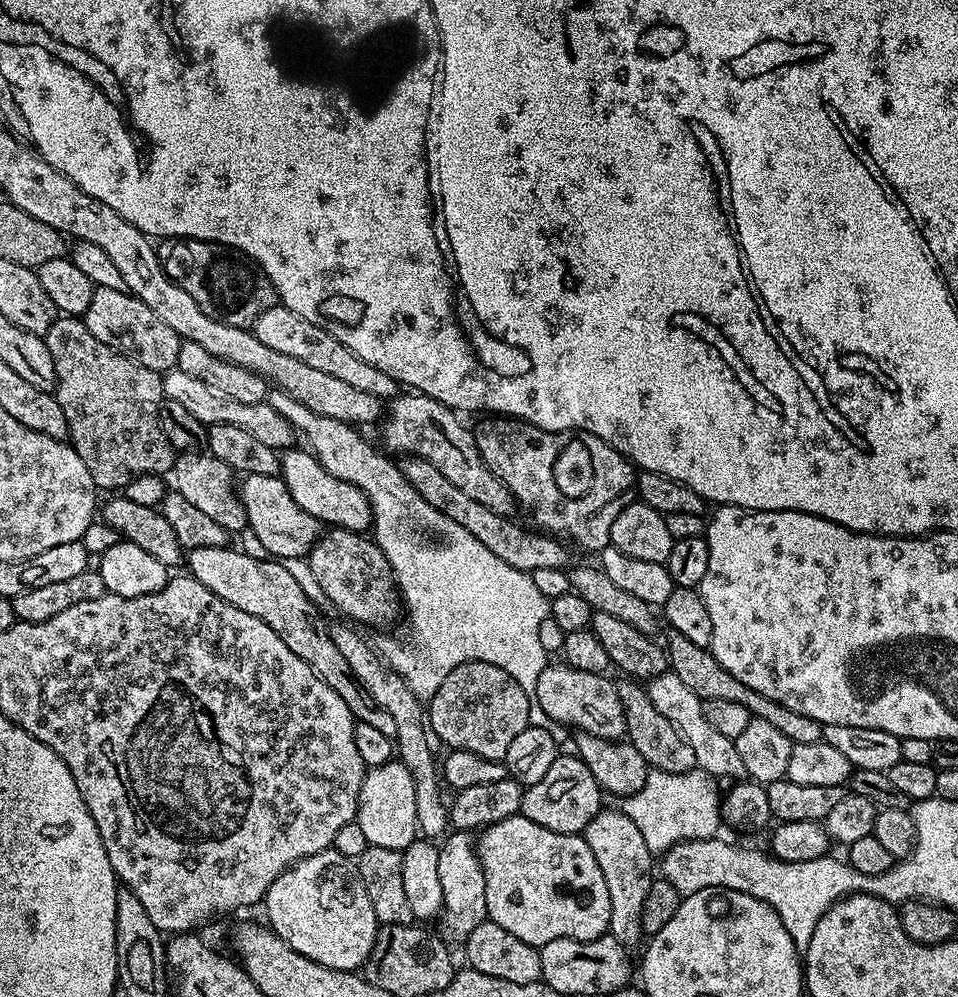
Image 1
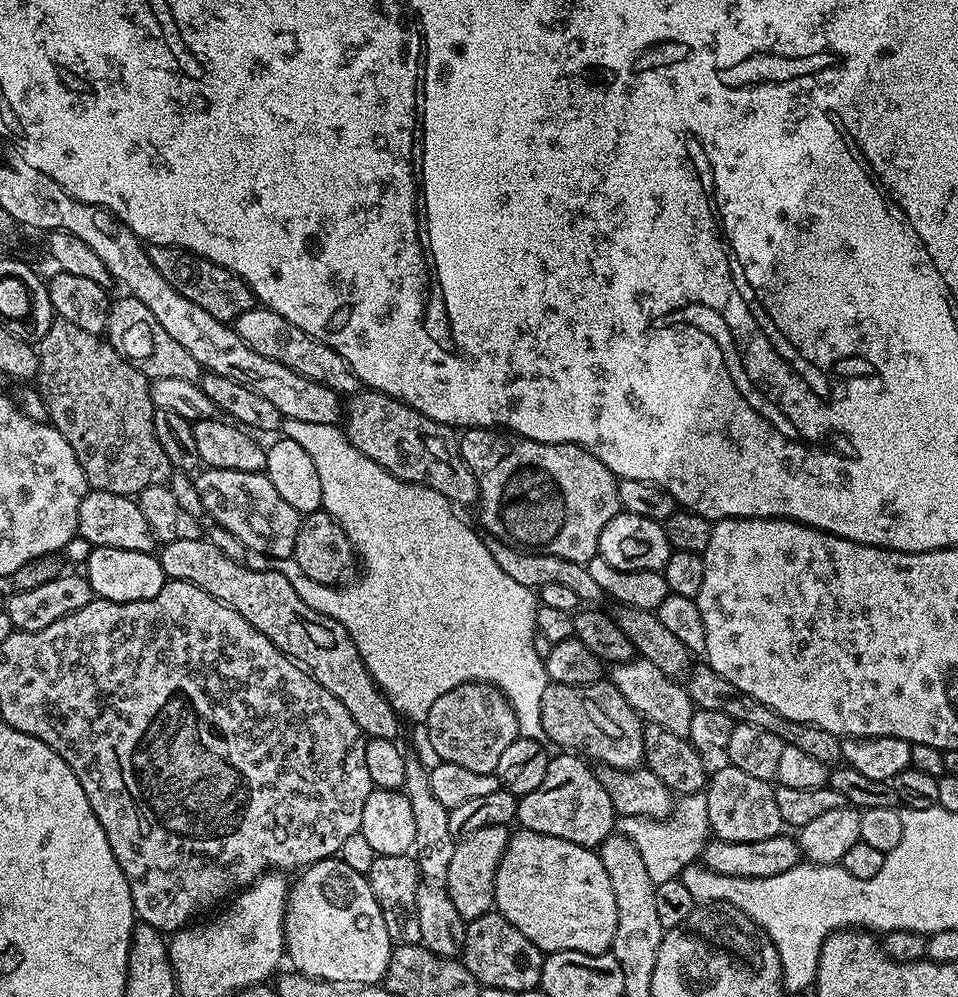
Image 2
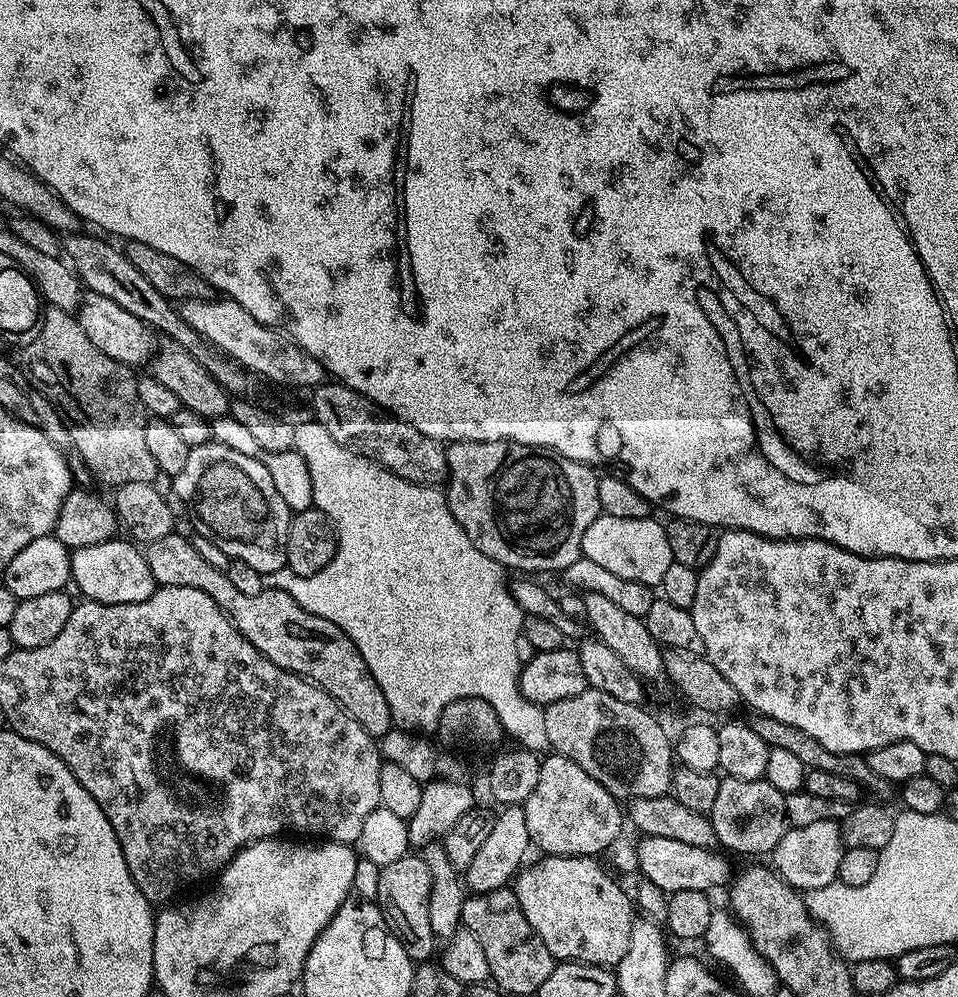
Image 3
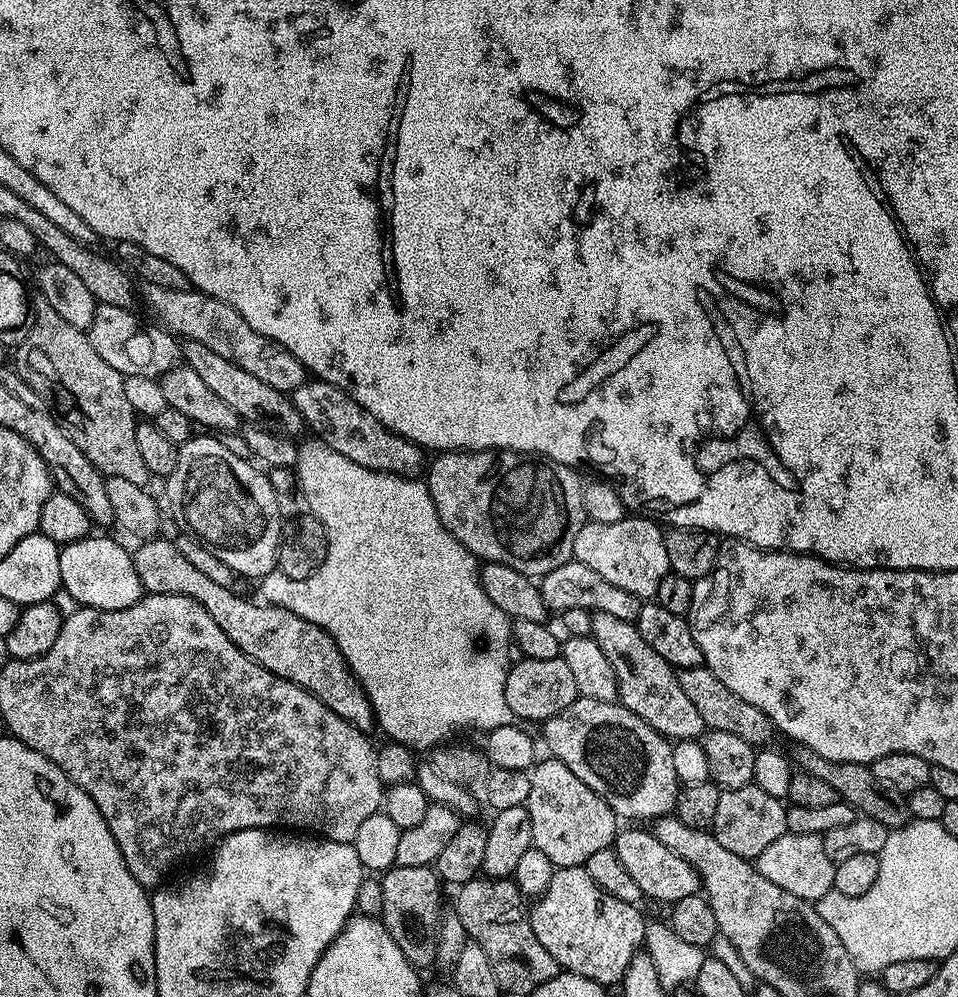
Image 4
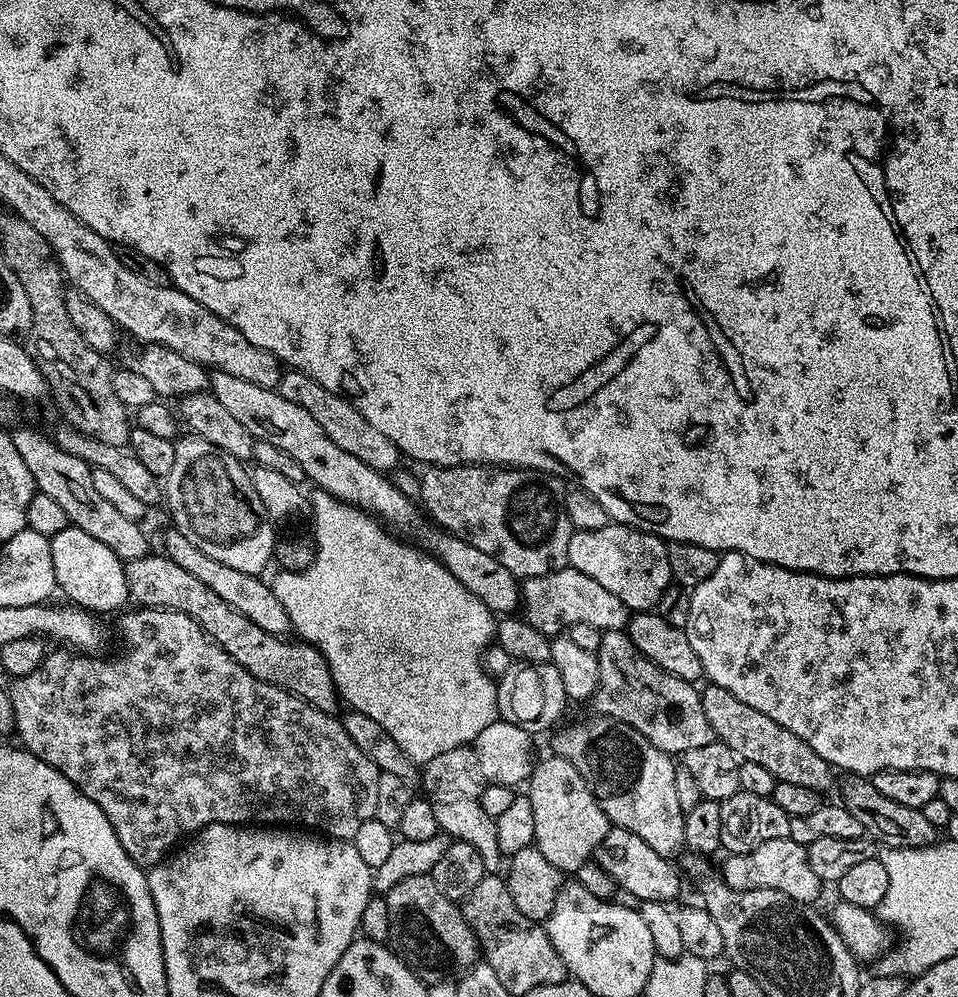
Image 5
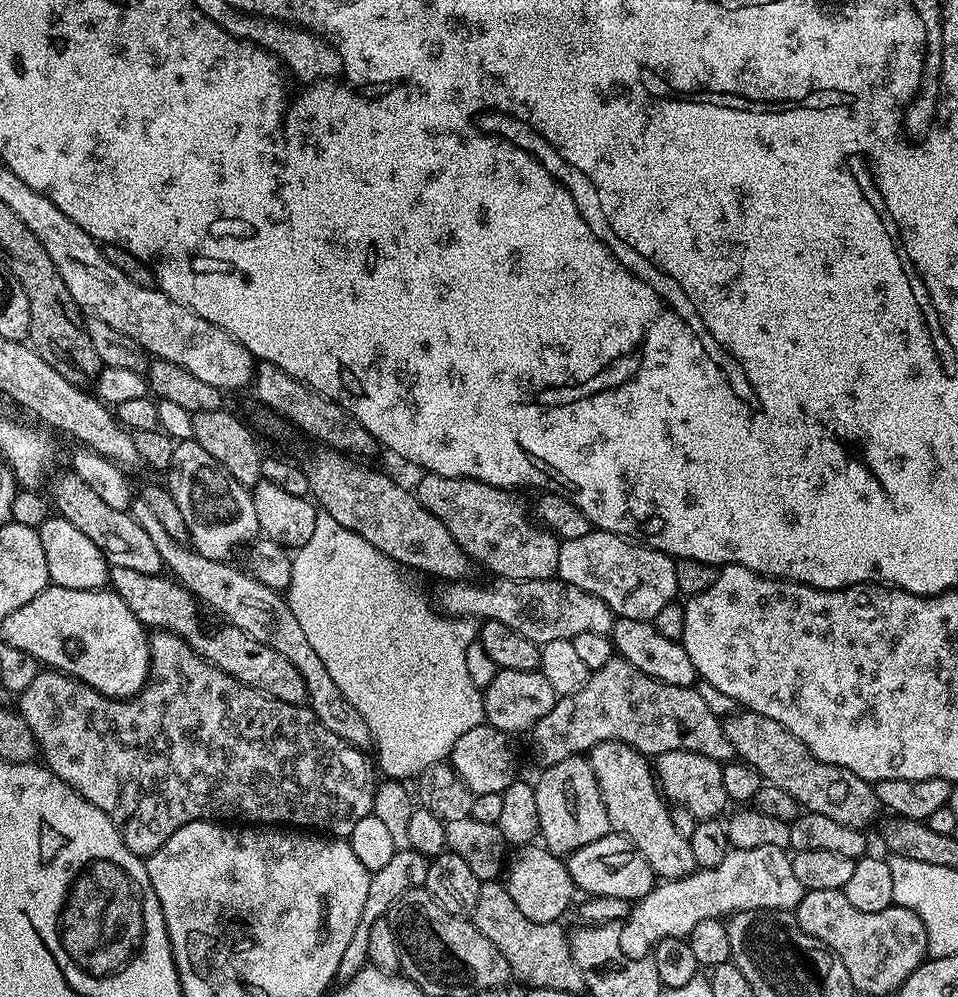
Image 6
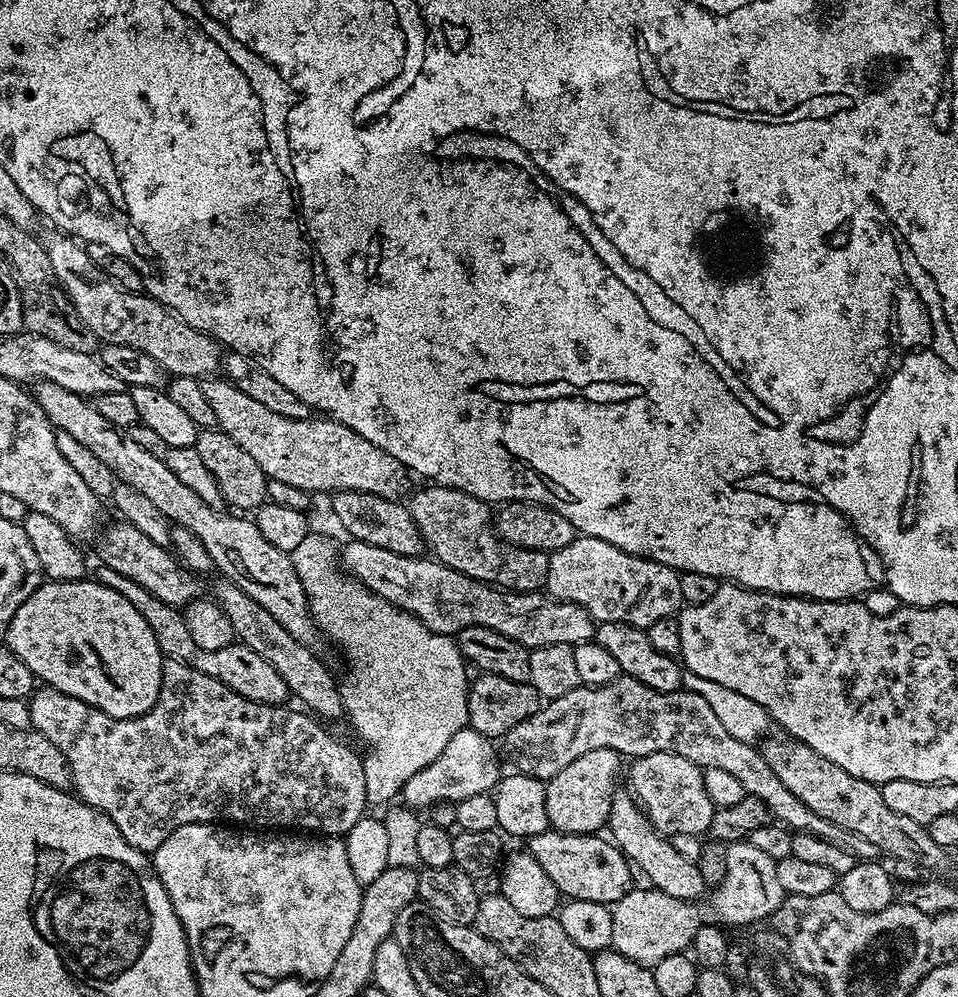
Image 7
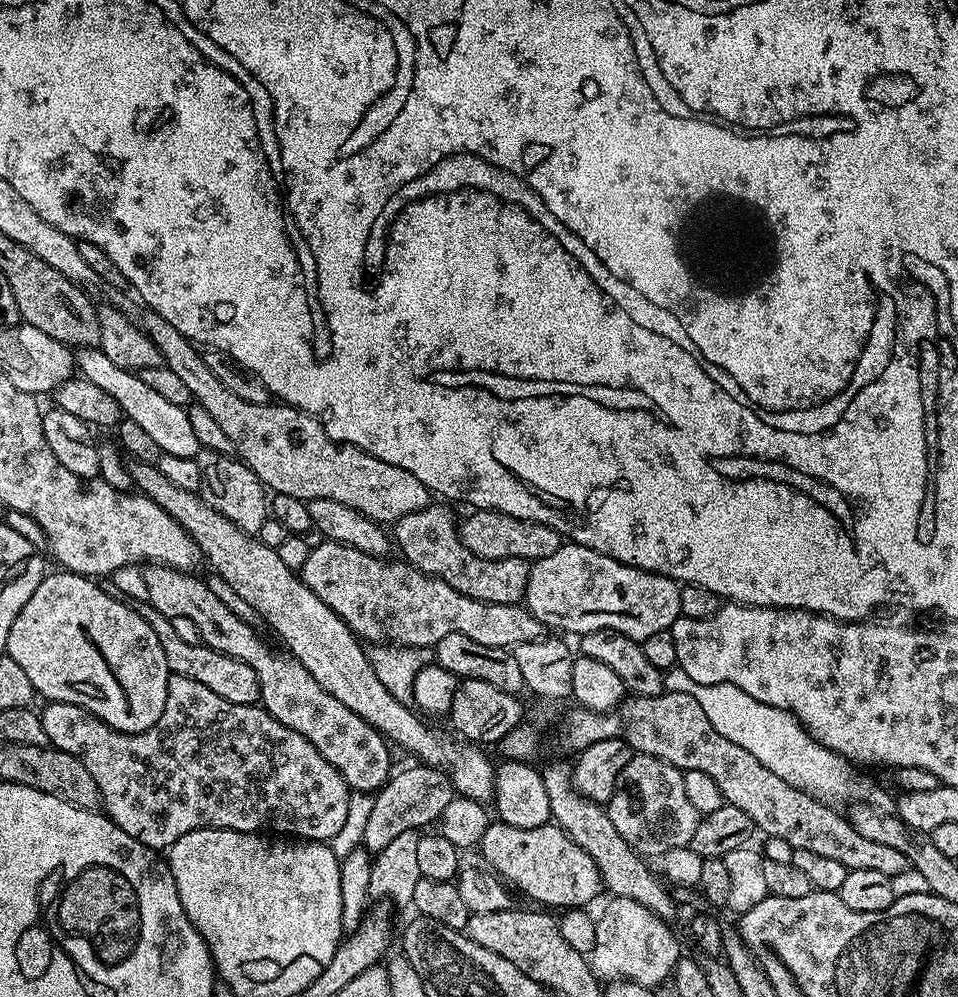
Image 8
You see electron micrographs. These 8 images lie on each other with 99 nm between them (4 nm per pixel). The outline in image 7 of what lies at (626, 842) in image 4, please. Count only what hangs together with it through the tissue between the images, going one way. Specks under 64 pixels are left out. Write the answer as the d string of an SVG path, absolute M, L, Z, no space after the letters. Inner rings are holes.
M549 830L531 837L526 848L538 865L550 876L559 895L568 900L584 899L586 902L614 905L632 891L634 868L624 853L612 843L611 839L600 834L579 836L569 832Z

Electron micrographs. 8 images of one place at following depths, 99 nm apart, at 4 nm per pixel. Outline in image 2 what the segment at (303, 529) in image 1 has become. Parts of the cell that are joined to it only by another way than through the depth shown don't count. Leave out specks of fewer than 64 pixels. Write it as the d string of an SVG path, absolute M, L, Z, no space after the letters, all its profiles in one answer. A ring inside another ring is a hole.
M205 467L200 474L200 477L195 477L194 485L200 496L201 509L205 513L208 511L217 520L216 524L221 529L229 531L234 538L238 538L249 553L261 552L264 556L272 556L273 561L286 560L292 556L302 516L274 490L268 475L264 472L239 472L210 467Z

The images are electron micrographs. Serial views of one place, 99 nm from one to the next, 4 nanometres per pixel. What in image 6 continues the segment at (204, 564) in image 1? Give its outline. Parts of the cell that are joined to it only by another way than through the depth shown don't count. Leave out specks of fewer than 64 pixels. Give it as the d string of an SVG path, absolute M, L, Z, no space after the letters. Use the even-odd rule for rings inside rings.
M118 566L109 571L108 584L111 591L116 592L118 598L122 598L122 602L126 602L126 606L130 606L134 618L138 618L145 629L167 630L176 633L202 659L208 660L214 666L218 666L223 672L230 674L238 682L242 682L251 688L256 688L259 692L265 692L267 696L272 696L276 700L290 702L291 704L304 704L307 701L306 686L302 682L302 674L298 674L298 670L294 670L294 662L286 662L286 658L282 658L282 654L278 654L278 650L270 650L270 646L266 646L262 642L250 638L250 634L246 634L237 628L220 626L224 628L218 629L217 632L207 632L200 625L200 612L202 613L202 608L196 597L192 596L190 590L183 588L171 575L157 574L151 576L150 574L138 574L138 570L129 570L127 566Z

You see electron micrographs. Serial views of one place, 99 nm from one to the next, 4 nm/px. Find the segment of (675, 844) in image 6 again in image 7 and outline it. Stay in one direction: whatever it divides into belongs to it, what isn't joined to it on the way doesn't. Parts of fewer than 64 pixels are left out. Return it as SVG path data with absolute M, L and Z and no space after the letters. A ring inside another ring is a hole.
M617 791L612 798L612 809L608 815L606 825L610 839L621 852L645 876L651 887L658 889L662 894L670 894L670 898L682 898L693 902L699 901L705 895L706 886L702 882L702 870L698 870L695 860L678 854L674 850L671 839L663 836L648 820L648 815L639 803L627 791Z

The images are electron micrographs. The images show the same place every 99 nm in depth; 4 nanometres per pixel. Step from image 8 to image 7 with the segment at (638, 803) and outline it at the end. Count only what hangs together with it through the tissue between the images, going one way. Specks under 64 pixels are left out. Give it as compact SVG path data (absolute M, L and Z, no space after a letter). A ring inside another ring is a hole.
M665 752L635 757L631 764L627 787L634 793L640 807L648 815L649 822L663 836L669 838L678 834L700 836L708 832L717 807L712 804L710 794L706 794L703 768L690 762L690 758L682 758L682 754Z

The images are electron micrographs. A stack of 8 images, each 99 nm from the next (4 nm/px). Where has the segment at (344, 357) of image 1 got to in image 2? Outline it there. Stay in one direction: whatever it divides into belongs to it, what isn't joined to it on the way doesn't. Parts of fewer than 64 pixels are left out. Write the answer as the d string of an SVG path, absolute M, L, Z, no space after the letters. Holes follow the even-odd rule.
M263 306L251 308L234 321L236 333L250 346L250 350L258 350L262 358L274 358L274 362L282 362L282 366L290 366L298 374L310 378L314 382L322 382L322 386L330 386L330 390L341 394L355 394L361 391L360 379L350 370L350 366L330 346L318 342L306 330L298 330L294 322L286 322L282 314L274 314L274 310Z

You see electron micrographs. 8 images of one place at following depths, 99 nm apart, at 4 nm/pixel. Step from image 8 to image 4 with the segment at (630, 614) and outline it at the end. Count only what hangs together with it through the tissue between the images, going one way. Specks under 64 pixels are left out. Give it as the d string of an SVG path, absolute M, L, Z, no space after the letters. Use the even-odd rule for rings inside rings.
M628 514L618 522L605 524L586 522L578 530L578 538L574 538L572 554L575 560L590 566L590 570L598 570L606 582L614 582L614 586L622 586L622 590L630 590L635 596L652 598L658 582L670 571L664 533L665 529L657 521L639 514Z

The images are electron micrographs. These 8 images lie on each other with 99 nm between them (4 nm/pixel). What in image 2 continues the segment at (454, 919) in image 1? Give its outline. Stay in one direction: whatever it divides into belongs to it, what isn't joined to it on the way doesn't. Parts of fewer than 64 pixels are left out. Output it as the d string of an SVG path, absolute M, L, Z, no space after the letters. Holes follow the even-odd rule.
M505 825L486 826L457 843L454 858L450 858L447 890L454 910L462 914L465 922L493 911L496 898L496 871L508 845L510 832Z

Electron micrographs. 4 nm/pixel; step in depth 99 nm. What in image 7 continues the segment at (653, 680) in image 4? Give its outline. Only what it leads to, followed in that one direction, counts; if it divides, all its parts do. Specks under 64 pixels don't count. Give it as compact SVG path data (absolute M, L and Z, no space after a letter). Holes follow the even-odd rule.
M622 674L614 682L606 682L597 688L581 686L570 690L570 694L566 694L562 698L547 701L529 720L518 722L518 726L514 726L514 730L506 733L502 738L502 744L504 744L504 750L502 746L503 755L504 752L508 755L509 762L513 764L511 767L515 771L545 782L552 780L554 774L558 774L558 770L566 770L566 766L570 766L570 762L574 762L574 758L582 758L582 754L586 754L590 750L609 748L620 753L621 757L624 758L635 758L659 752L682 754L682 758L690 758L690 762L694 762L700 768L726 770L729 774L734 774L734 778L738 778L738 782L742 782L745 793L749 796L757 796L762 802L766 802L773 817L793 833L806 832L810 836L818 837L819 840L828 840L832 844L842 846L846 851L853 852L857 861L860 862L872 862L881 855L878 846L874 846L874 842L866 842L866 838L842 830L838 826L834 826L834 822L826 822L826 818L822 818L822 814L814 814L814 810L810 810L810 806L806 806L806 802L794 798L794 794L790 794L790 790L786 790L786 786L782 786L782 778L778 778L778 774L774 774L774 770L770 770L770 765L767 764L759 747L753 746L747 740L734 738L734 734L728 733L722 727L722 721L715 716L714 710L710 710L706 698L702 698L696 692L687 690L659 692Z

